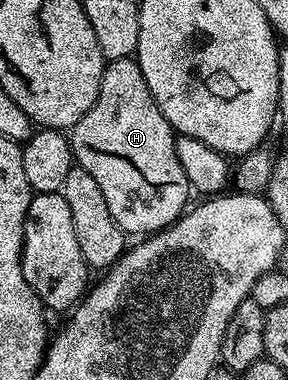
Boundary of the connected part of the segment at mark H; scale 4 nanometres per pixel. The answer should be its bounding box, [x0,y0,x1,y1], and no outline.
[70,57,190,235]

